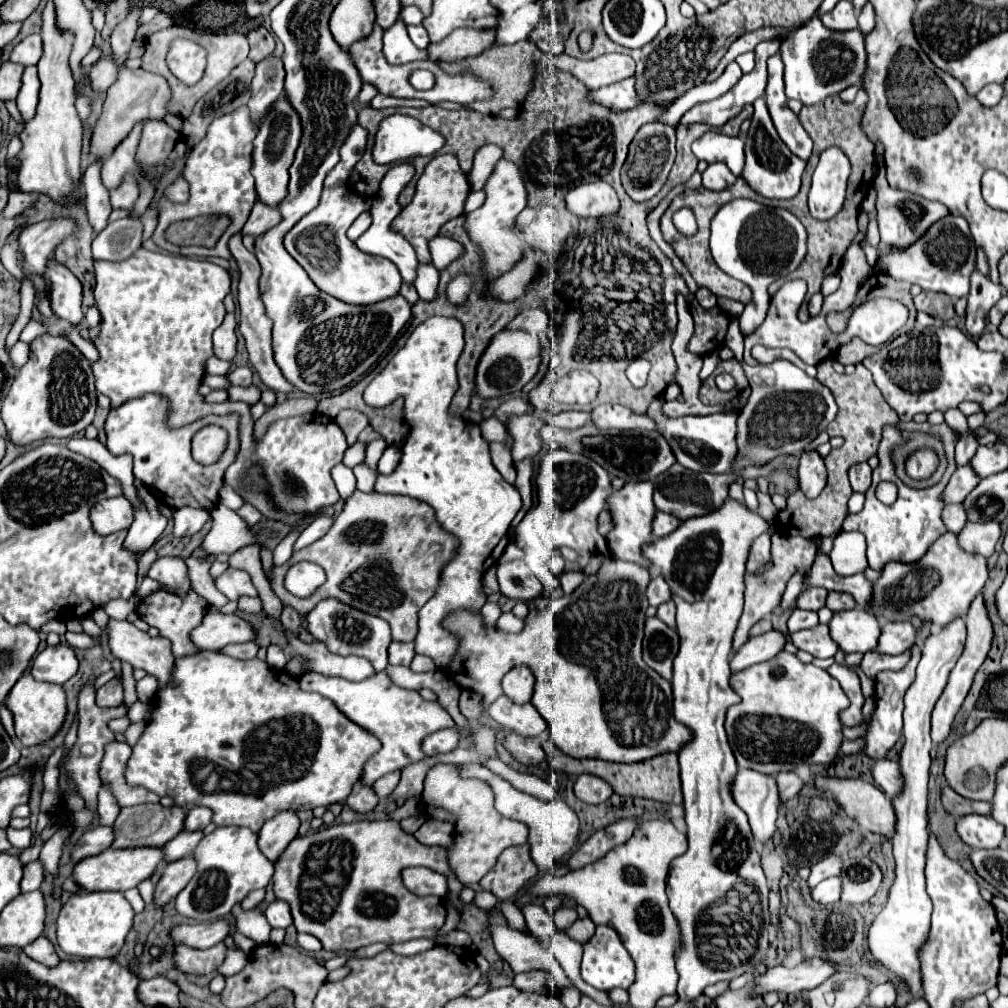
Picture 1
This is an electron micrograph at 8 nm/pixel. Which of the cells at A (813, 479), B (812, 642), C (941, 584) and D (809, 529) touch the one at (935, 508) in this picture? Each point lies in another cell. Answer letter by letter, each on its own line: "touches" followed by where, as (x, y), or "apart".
A: apart
B: apart
C: touches (918, 559)
D: touches (882, 434)

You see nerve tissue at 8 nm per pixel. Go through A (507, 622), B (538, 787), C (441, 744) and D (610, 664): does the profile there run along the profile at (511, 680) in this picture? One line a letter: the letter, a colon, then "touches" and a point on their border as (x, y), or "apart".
A: apart
B: apart
C: apart
D: touches (514, 667)

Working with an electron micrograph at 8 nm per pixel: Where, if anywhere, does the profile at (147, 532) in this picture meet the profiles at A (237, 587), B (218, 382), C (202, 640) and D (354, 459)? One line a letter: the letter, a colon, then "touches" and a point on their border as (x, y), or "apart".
A: apart
B: apart
C: apart
D: apart

